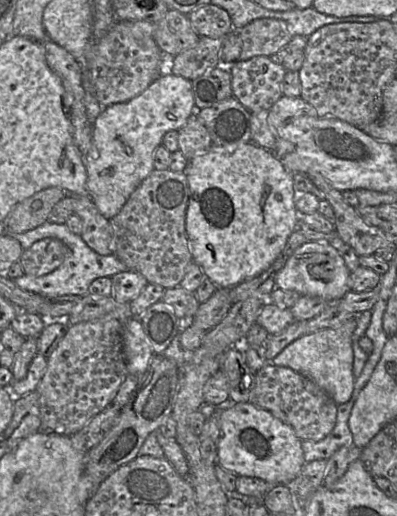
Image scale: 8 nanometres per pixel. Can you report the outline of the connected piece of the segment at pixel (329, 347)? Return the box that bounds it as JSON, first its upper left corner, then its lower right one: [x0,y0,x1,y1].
[271,316,357,405]

